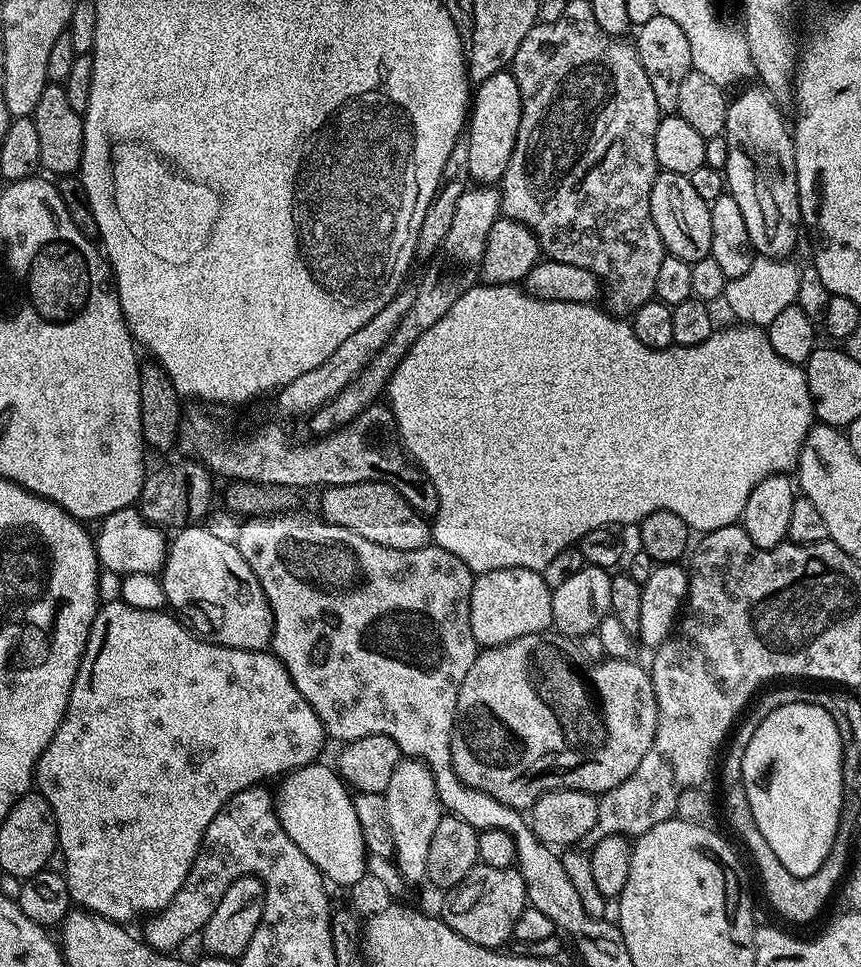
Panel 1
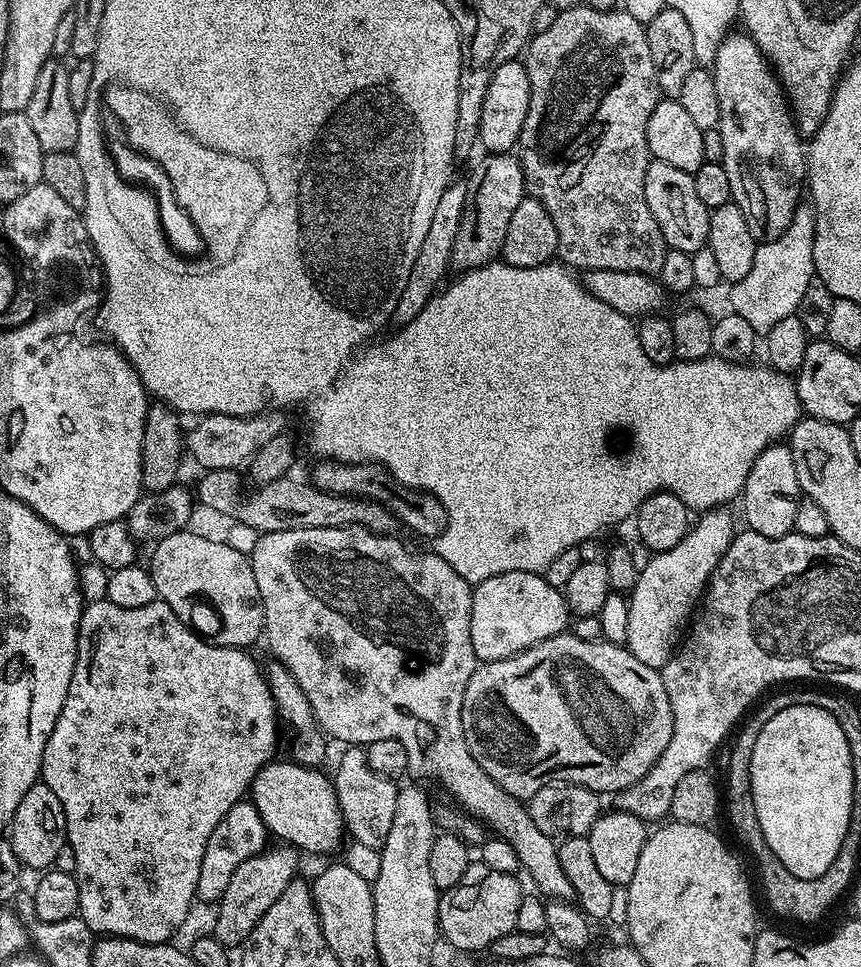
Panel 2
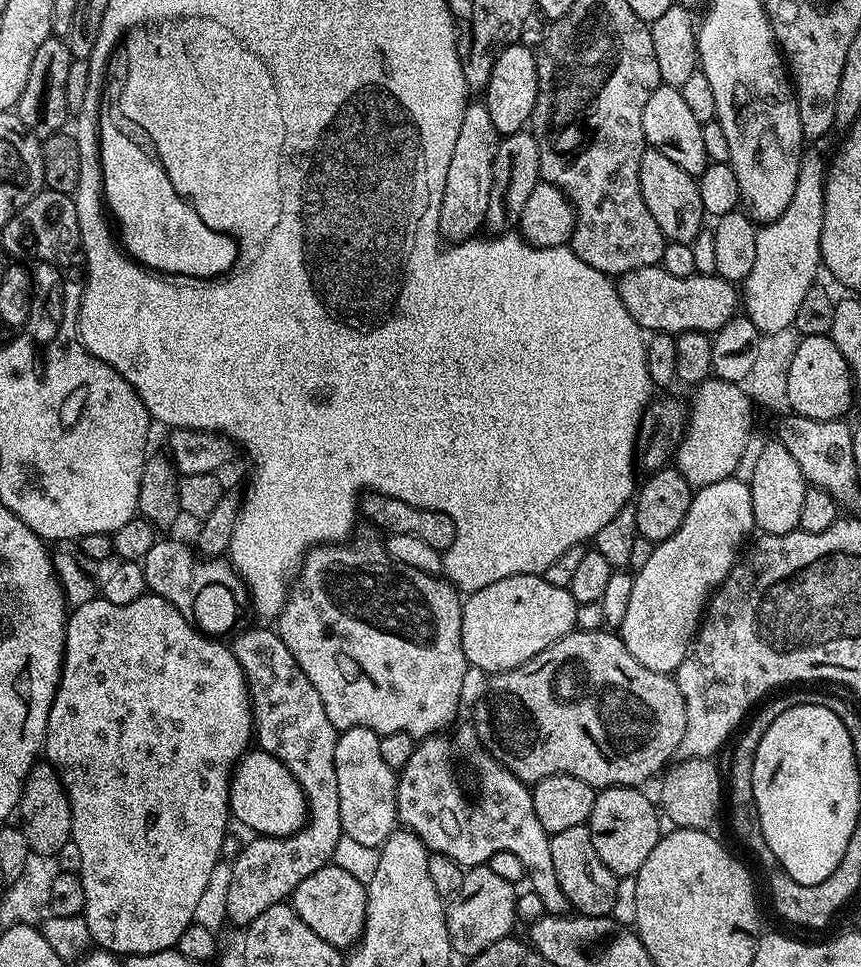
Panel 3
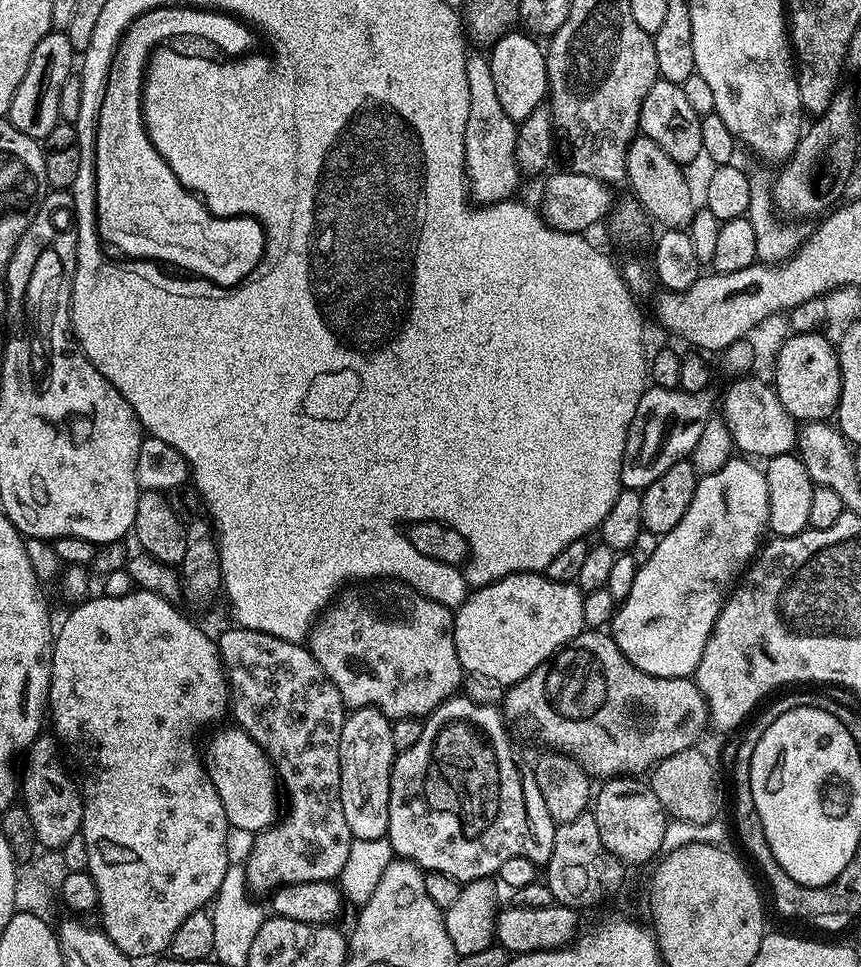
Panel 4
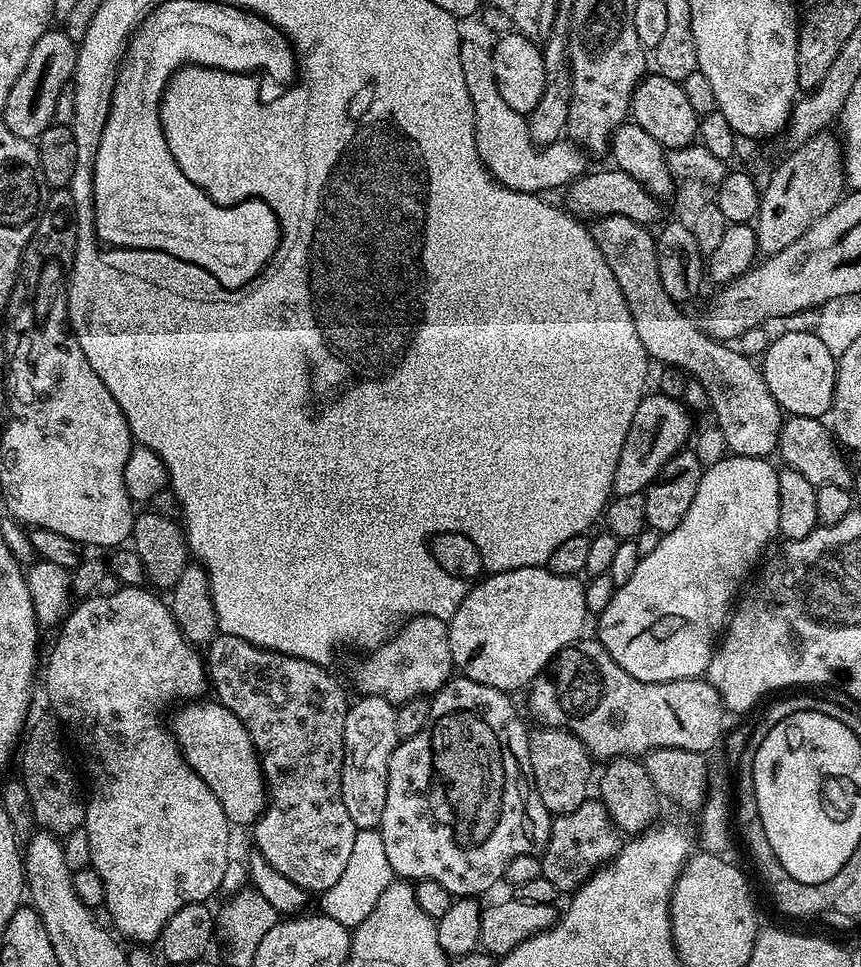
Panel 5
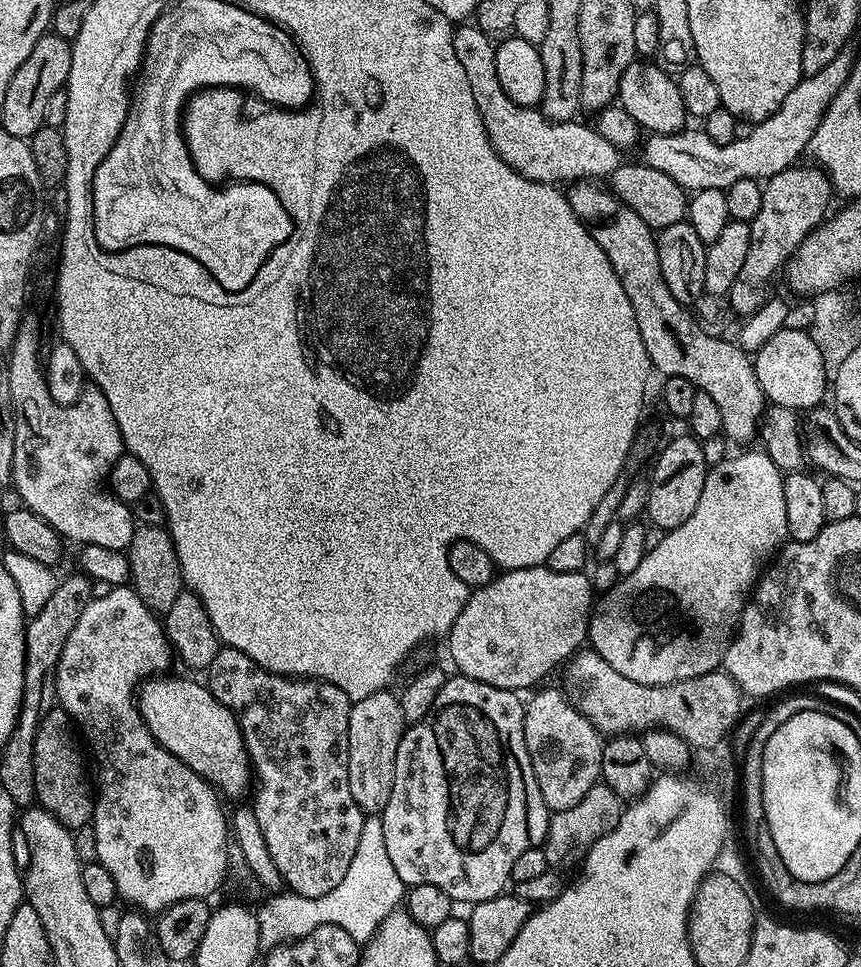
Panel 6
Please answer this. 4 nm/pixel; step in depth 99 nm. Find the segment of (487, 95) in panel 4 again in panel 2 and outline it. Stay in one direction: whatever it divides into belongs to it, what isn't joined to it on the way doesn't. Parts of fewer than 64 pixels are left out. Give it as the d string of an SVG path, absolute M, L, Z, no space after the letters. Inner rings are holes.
M456 182L449 183L438 199L438 206L434 206L434 218L430 218L430 230L426 230L426 238L422 238L422 250L418 258L414 258L414 266L408 271L408 284L402 290L396 303L394 320L397 320L397 325L408 324L426 307L428 301L437 295L441 287L440 279L450 270L451 250L454 249L454 240L458 236L458 230L466 219L466 209L469 204L470 188L464 184L456 184Z

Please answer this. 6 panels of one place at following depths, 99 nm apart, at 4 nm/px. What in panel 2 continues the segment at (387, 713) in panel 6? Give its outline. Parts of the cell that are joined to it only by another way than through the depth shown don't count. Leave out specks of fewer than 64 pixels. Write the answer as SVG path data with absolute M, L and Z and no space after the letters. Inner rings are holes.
M348 746L343 751L340 761L336 764L334 783L347 835L352 840L362 842L362 846L381 849L394 822L397 781L388 780L380 774L374 774L374 770L370 770L368 765L368 753L363 747Z

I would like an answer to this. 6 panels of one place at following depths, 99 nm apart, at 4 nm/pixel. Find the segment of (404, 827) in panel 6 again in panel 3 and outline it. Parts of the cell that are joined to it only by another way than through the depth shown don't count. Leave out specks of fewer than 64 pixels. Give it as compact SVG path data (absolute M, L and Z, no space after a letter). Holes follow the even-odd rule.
M468 724L468 726L460 726L452 735L450 735L450 732L443 732L436 733L430 737L425 737L417 747L413 749L410 762L407 763L404 769L401 769L401 772L397 777L396 810L397 819L401 822L401 825L415 833L415 835L419 837L425 845L427 845L429 851L446 854L447 857L453 858L454 861L458 862L465 868L487 865L488 860L499 851L509 850L511 853L516 854L522 861L527 883L530 882L530 884L528 884L529 889L537 894L538 898L541 899L545 913L549 916L562 916L569 913L570 906L568 899L562 892L562 888L558 883L558 876L555 873L554 862L551 860L549 844L551 837L549 836L549 833L546 832L541 822L539 822L538 816L534 812L531 789L527 785L524 785L518 777L510 774L503 764L500 763L500 761L497 760L497 758L493 756L487 748L485 748L473 725Z

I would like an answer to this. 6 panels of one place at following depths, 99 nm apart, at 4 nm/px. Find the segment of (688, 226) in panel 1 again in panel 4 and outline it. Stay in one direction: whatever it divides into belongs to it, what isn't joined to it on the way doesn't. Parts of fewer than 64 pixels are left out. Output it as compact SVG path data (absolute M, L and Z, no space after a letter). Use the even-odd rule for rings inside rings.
M640 134L633 140L626 154L626 170L628 175L626 183L632 187L631 195L637 204L644 209L649 221L656 220L661 229L678 228L687 229L688 223L694 218L698 207L698 200L692 197L692 188L684 177L685 169L658 142L649 136Z

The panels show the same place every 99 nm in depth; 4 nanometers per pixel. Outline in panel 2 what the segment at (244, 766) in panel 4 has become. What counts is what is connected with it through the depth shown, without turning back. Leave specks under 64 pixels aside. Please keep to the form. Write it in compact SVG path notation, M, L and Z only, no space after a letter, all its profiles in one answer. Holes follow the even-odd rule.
M273 762L267 764L265 768L254 778L250 789L250 802L258 810L262 822L268 828L277 841L291 846L301 853L304 852L332 852L336 847L341 847L340 839L345 839L346 829L344 819L338 806L336 797L336 786L331 779L323 776L323 771L307 768L304 764L287 762L279 764Z

